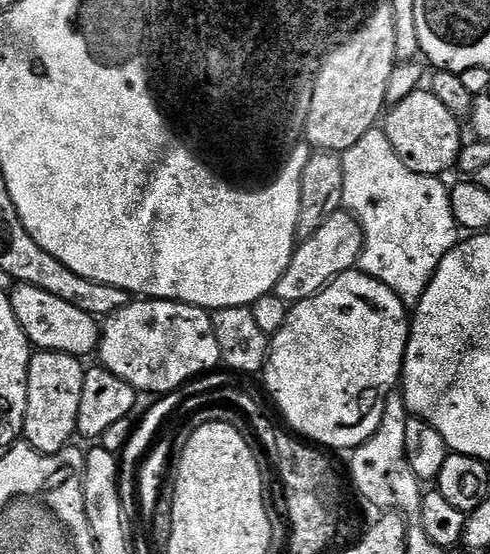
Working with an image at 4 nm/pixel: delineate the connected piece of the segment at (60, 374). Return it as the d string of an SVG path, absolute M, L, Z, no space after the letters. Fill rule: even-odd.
M35 351L27 371L27 406L23 416L26 444L41 453L58 453L68 448L67 440L79 427L79 400L83 386L84 362L71 353Z

